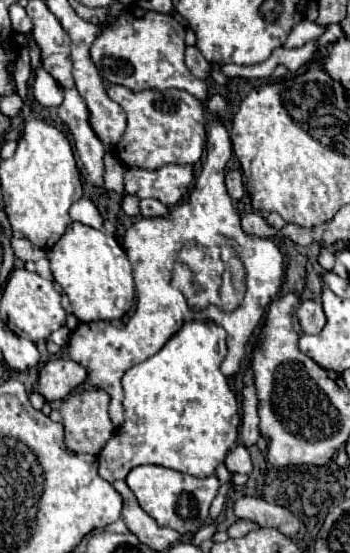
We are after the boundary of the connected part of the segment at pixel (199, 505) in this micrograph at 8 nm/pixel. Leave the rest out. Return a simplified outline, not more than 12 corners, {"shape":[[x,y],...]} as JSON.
{"shape":[[137,466],[127,486],[159,526],[197,532],[217,476]]}

